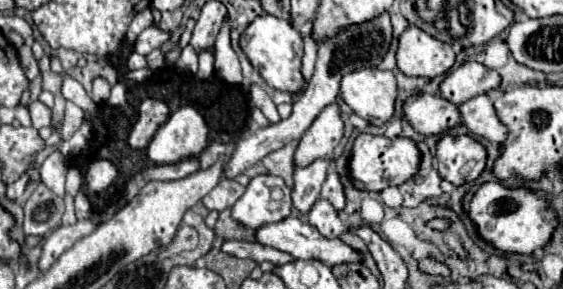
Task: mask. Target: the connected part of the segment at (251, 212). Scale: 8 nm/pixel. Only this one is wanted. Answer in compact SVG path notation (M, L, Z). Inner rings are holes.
M260 174L248 182L246 192L232 206L232 218L242 226L256 230L264 224L284 220L290 216L290 210L290 188L284 184L284 180L272 174ZM272 188L282 190L280 200L272 198Z

